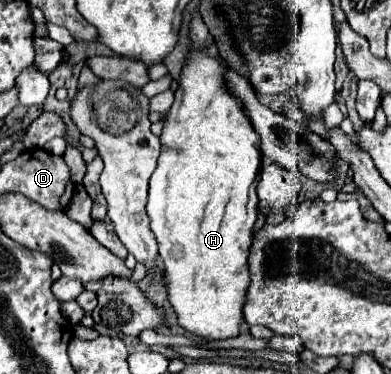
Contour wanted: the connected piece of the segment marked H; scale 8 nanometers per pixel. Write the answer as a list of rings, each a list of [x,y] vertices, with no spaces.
[[[192,52],[186,58],[174,94],[176,100],[164,118],[166,126],[160,136],[162,154],[150,178],[146,206],[150,228],[154,230],[160,258],[166,266],[168,300],[178,314],[178,322],[188,332],[208,340],[226,340],[240,334],[238,326],[244,320],[242,306],[250,284],[248,250],[252,244],[252,226],[256,222],[256,186],[260,174],[258,134],[242,110],[242,102],[232,96],[222,82],[224,70],[218,60],[202,52]]]

